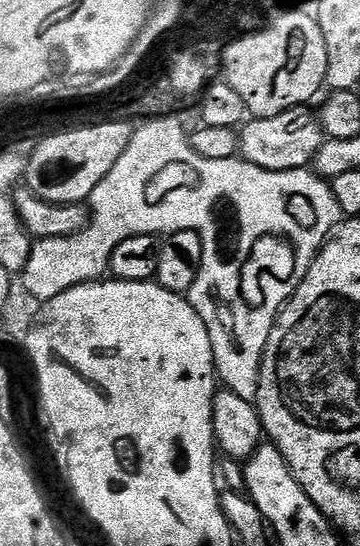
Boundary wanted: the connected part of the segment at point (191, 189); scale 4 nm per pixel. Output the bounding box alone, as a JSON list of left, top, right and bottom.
[22,118,342,401]

